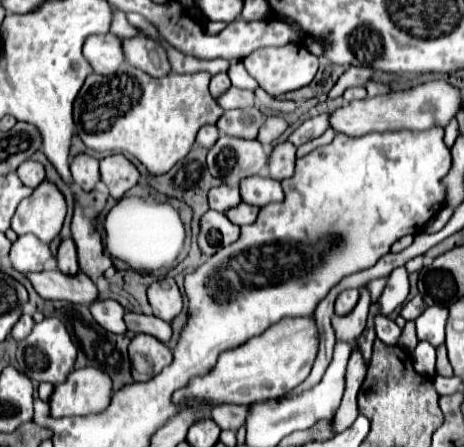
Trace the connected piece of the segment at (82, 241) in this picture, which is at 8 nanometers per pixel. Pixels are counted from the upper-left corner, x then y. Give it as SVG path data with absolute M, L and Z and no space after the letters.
M79 205L75 207L71 231L73 231L73 241L77 245L79 269L85 275L89 275L93 281L97 281L113 265L113 261L105 253L101 235L97 233L93 221L89 221L89 219L85 219L81 215L81 207Z

